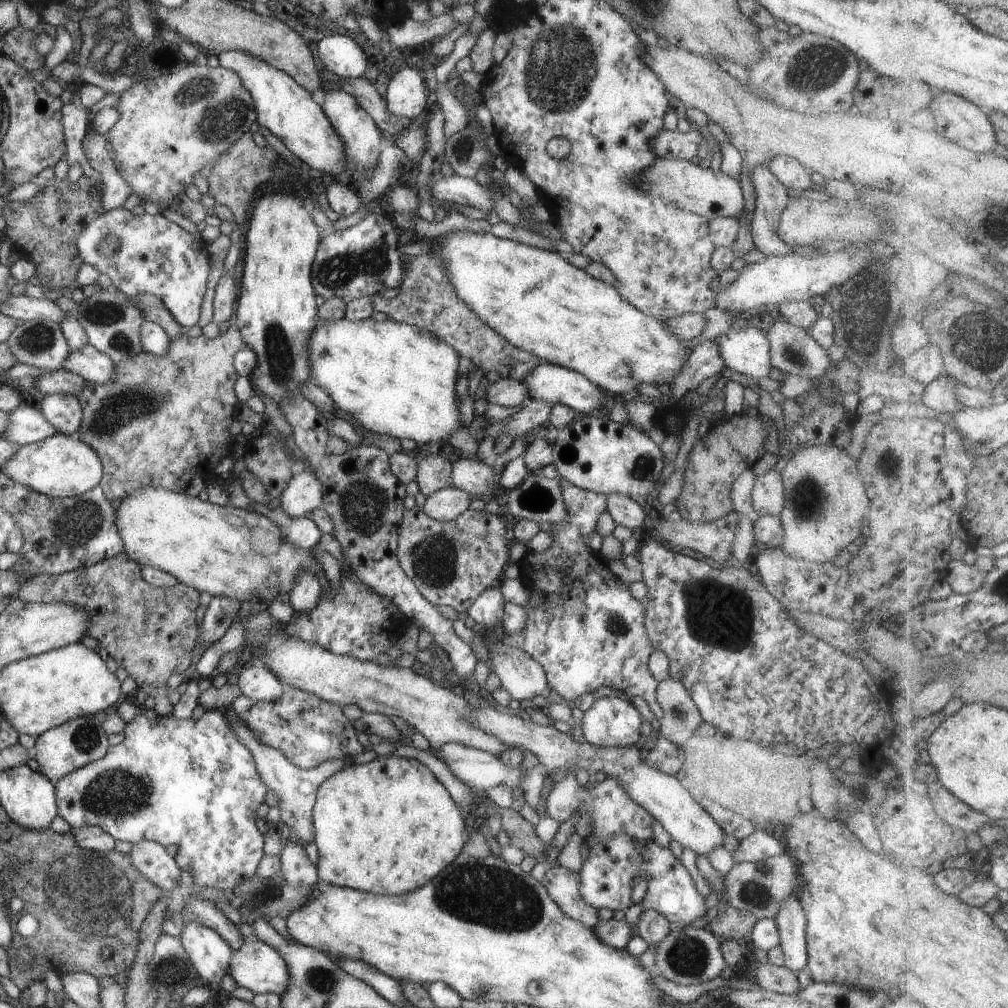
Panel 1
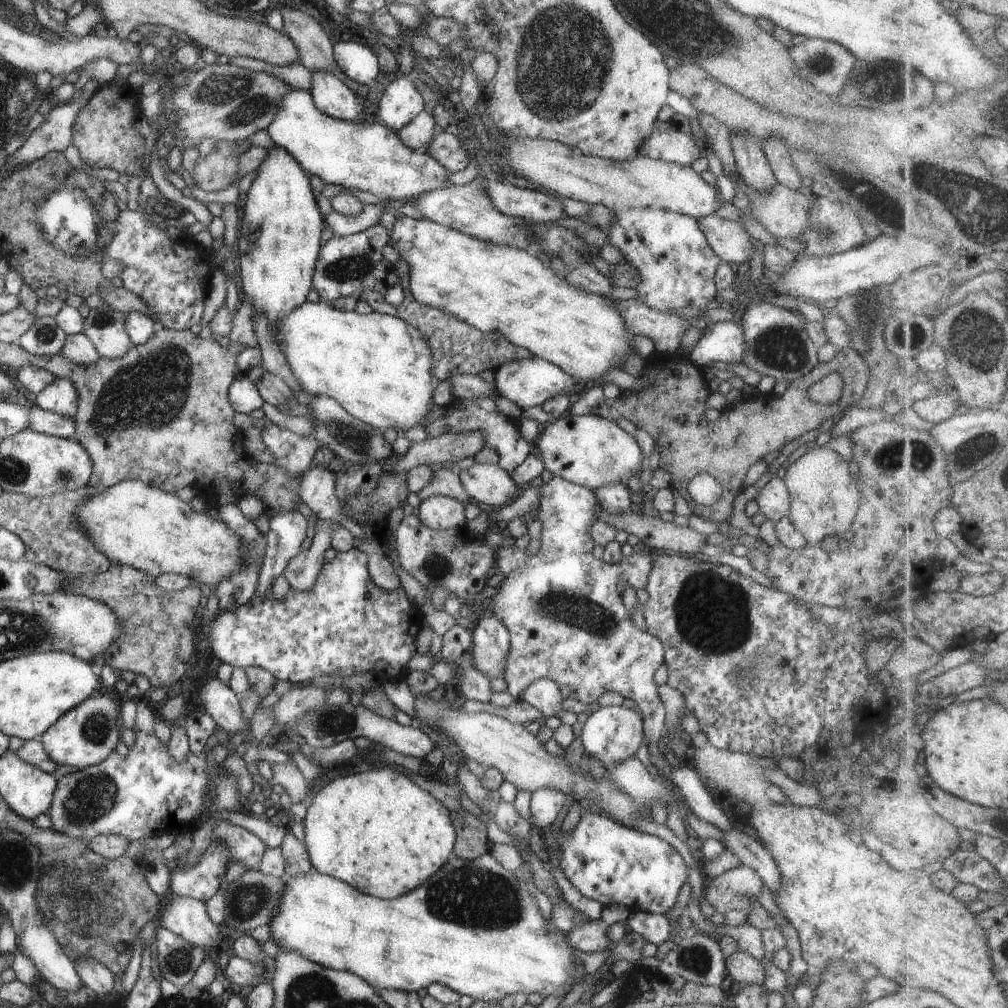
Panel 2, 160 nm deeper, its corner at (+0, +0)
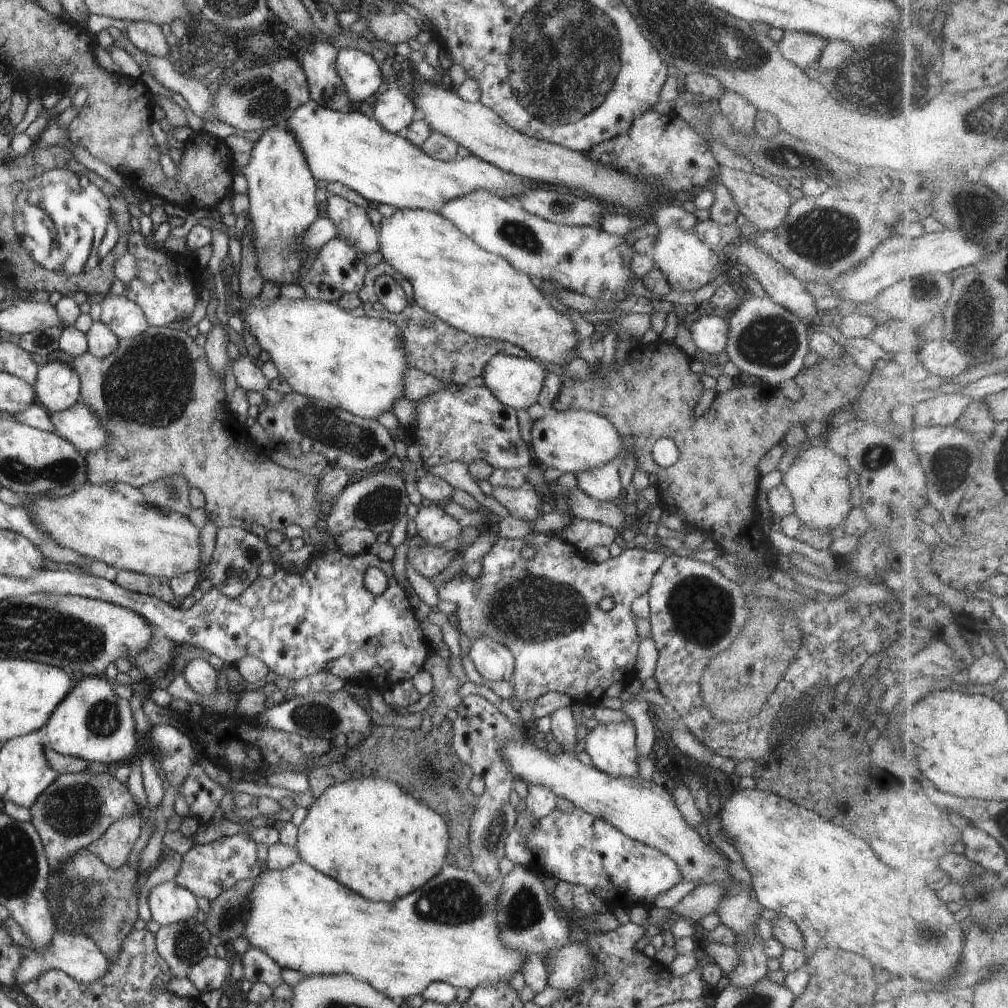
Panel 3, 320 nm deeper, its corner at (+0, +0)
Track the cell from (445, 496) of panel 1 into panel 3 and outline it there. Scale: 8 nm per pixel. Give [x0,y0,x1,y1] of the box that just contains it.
[414,503,462,546]

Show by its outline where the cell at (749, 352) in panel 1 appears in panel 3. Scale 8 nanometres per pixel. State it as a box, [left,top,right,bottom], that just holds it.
[690,311,727,356]

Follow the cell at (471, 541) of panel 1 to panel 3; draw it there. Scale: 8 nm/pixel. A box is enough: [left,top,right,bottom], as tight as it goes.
[405,534,455,579]

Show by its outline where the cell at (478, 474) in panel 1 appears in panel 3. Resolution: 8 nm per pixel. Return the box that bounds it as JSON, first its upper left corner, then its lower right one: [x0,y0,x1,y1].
[492,487,544,524]

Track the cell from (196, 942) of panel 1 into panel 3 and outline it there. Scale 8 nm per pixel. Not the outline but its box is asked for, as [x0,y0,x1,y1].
[147,879,198,926]

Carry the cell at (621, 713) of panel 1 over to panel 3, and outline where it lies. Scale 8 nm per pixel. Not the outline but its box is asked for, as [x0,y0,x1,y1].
[584,720,639,778]

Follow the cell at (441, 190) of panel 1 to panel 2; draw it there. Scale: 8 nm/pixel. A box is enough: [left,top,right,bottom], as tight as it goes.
[484,181,566,223]

